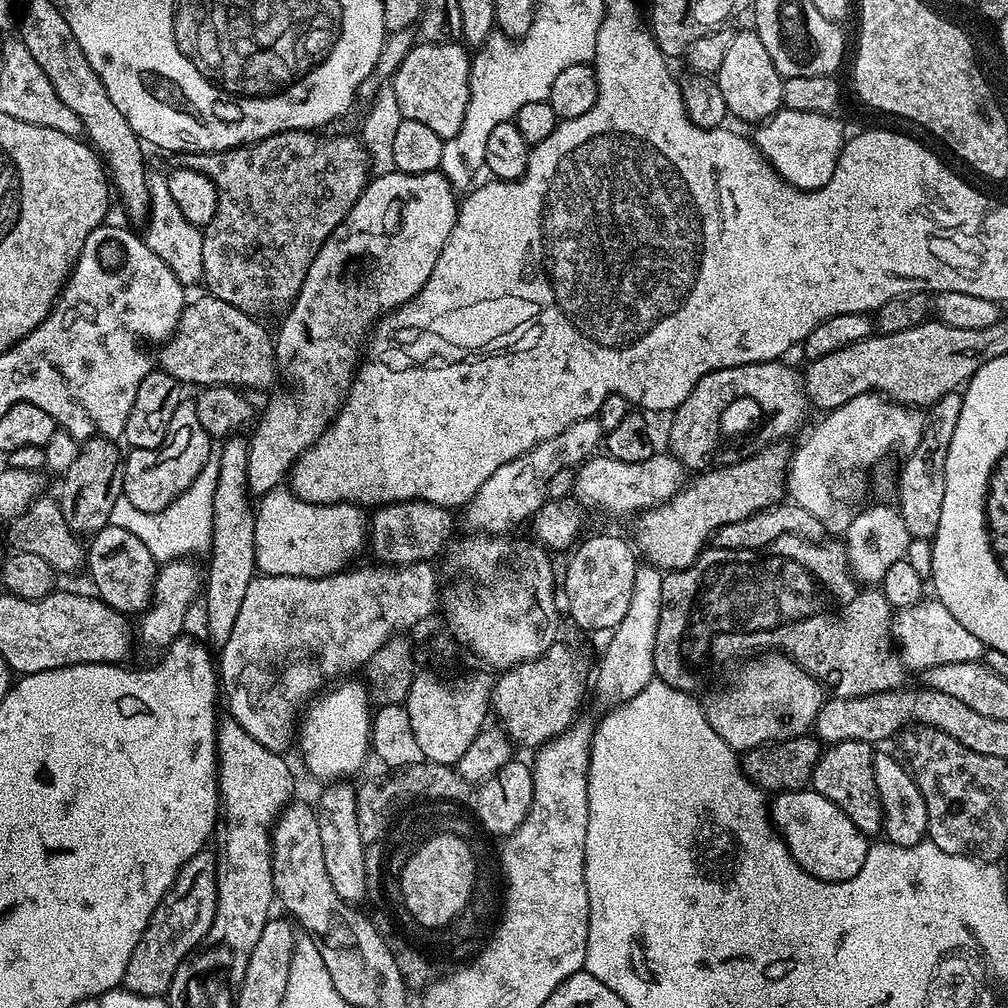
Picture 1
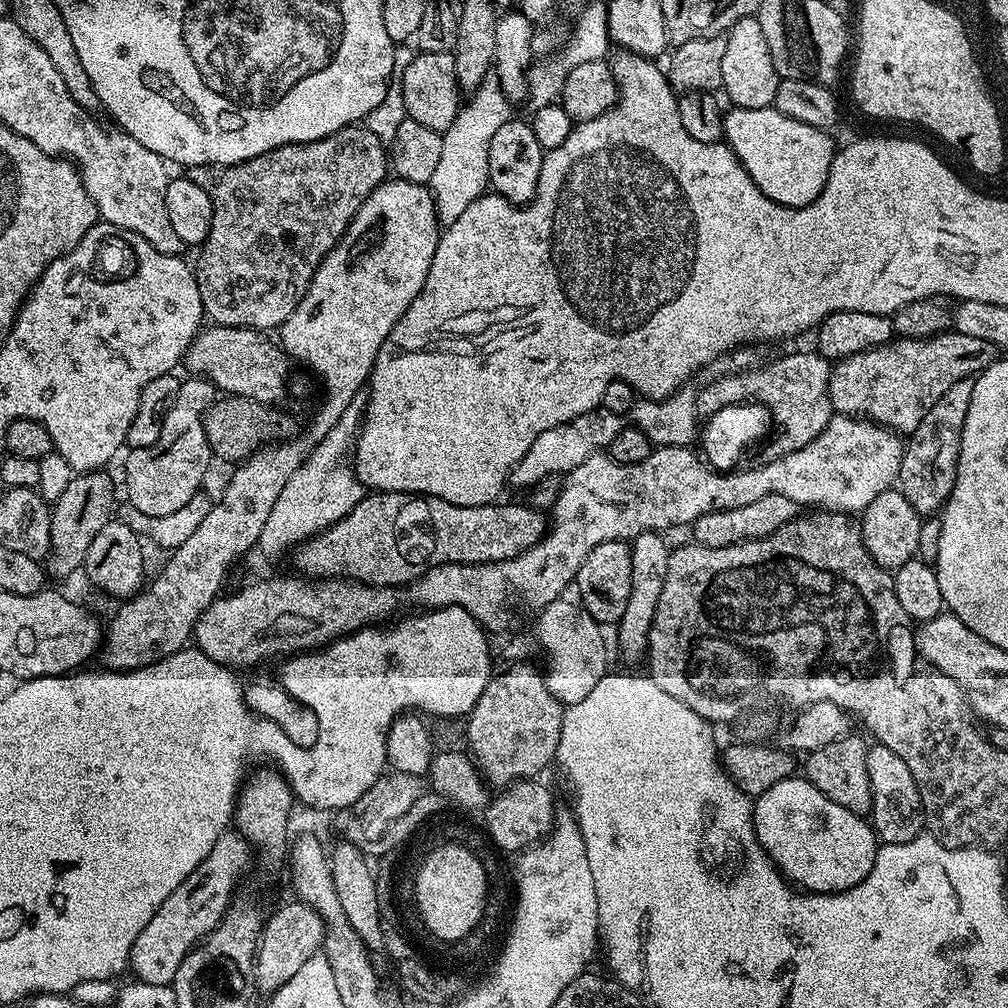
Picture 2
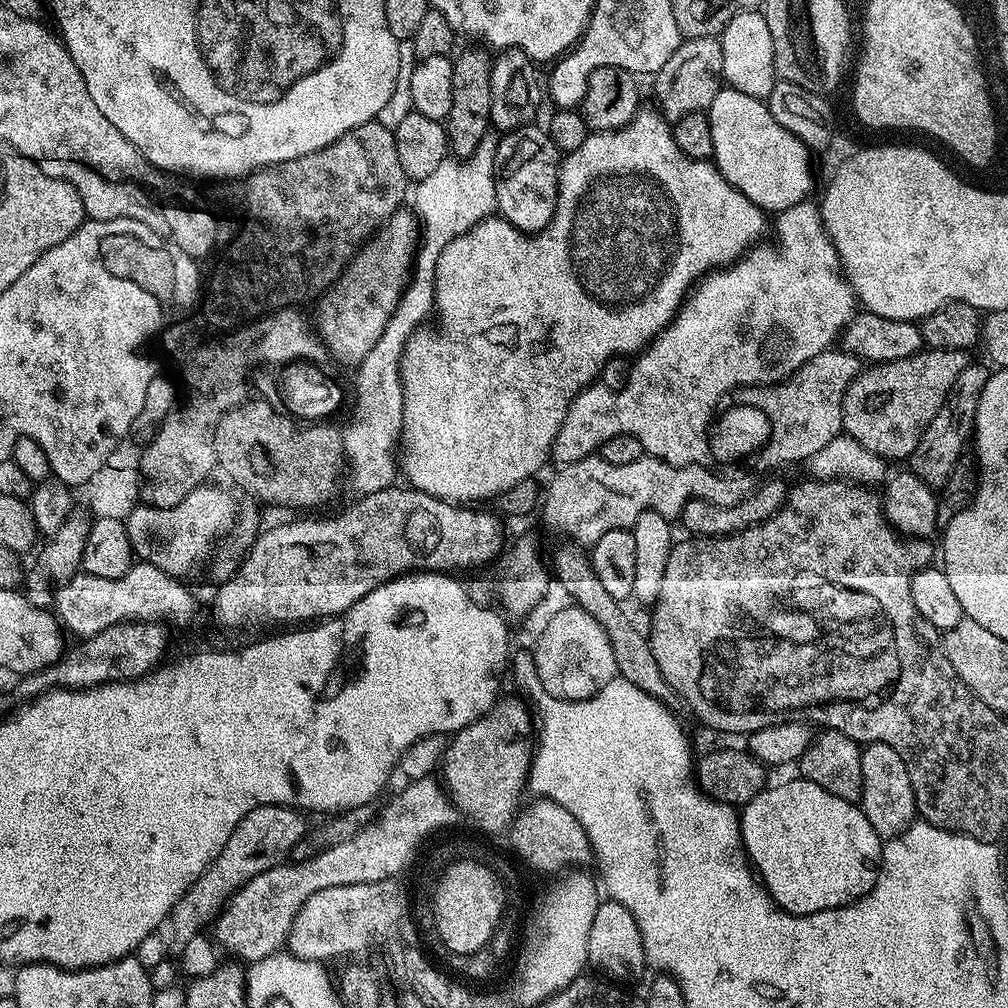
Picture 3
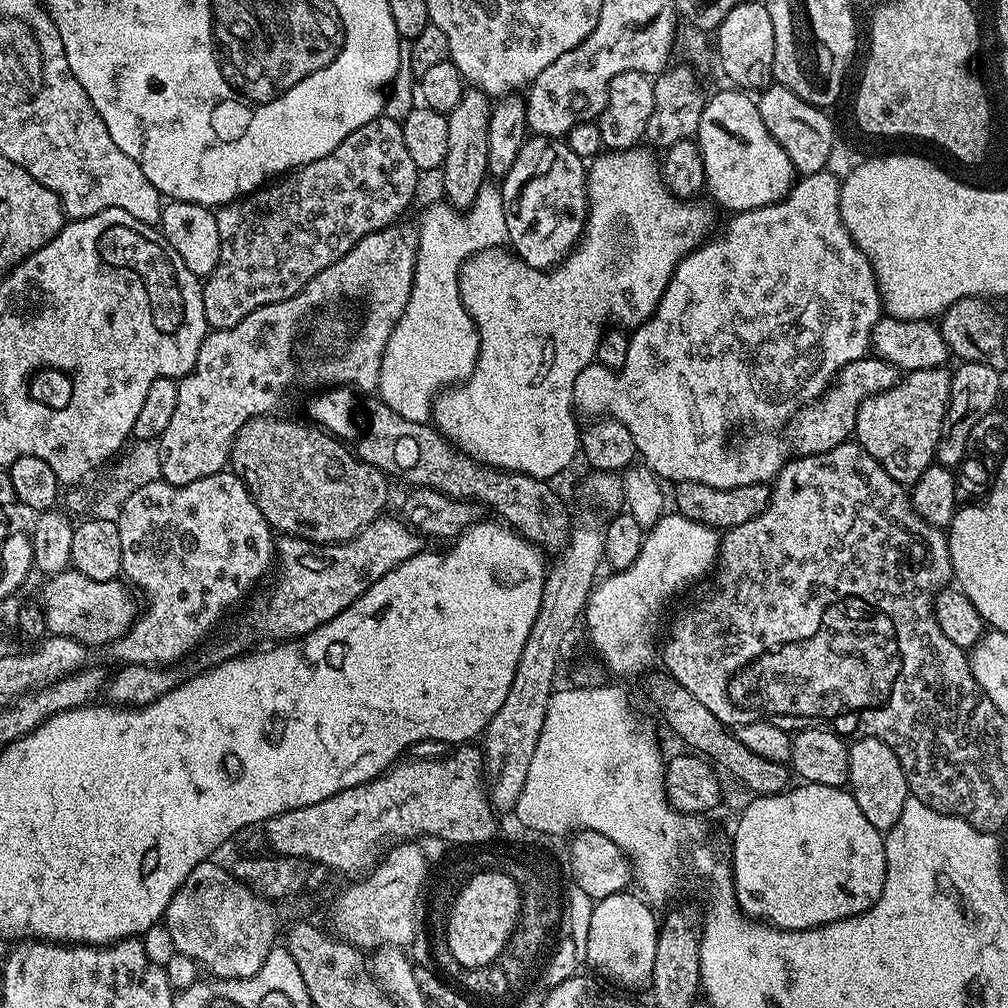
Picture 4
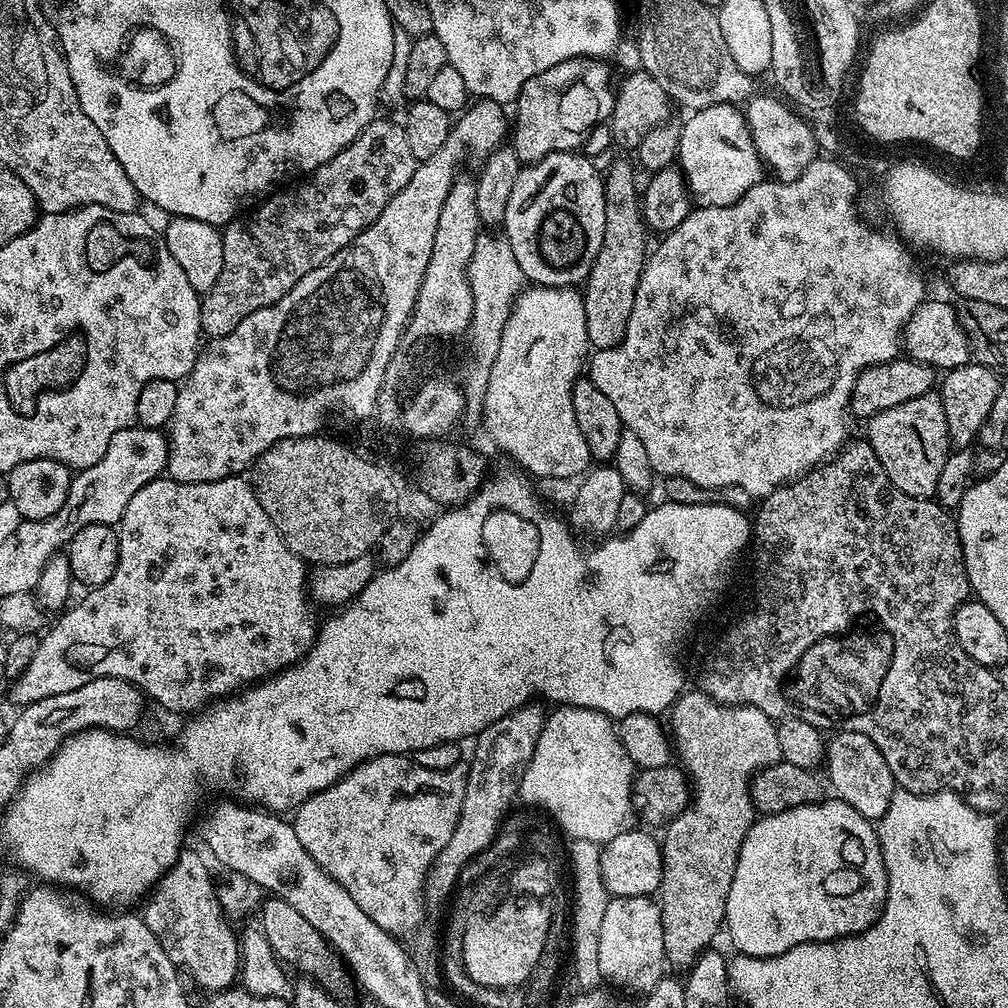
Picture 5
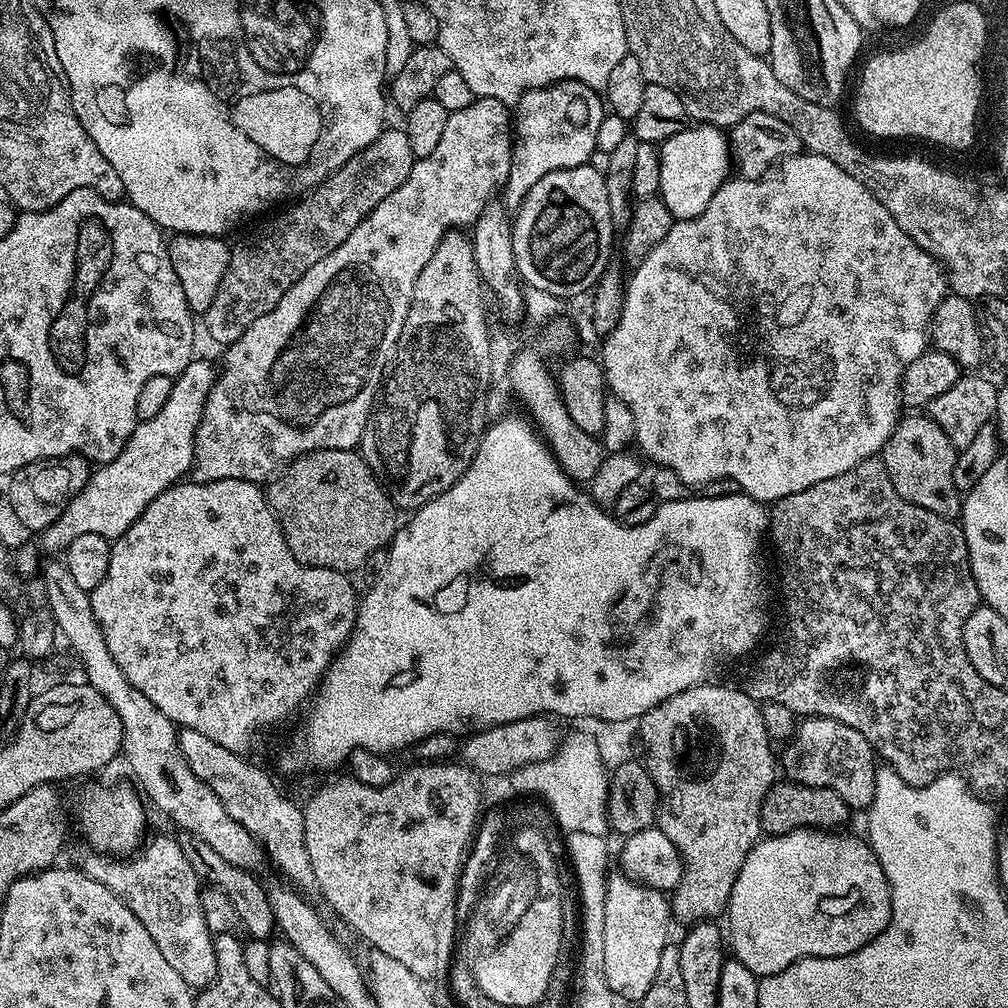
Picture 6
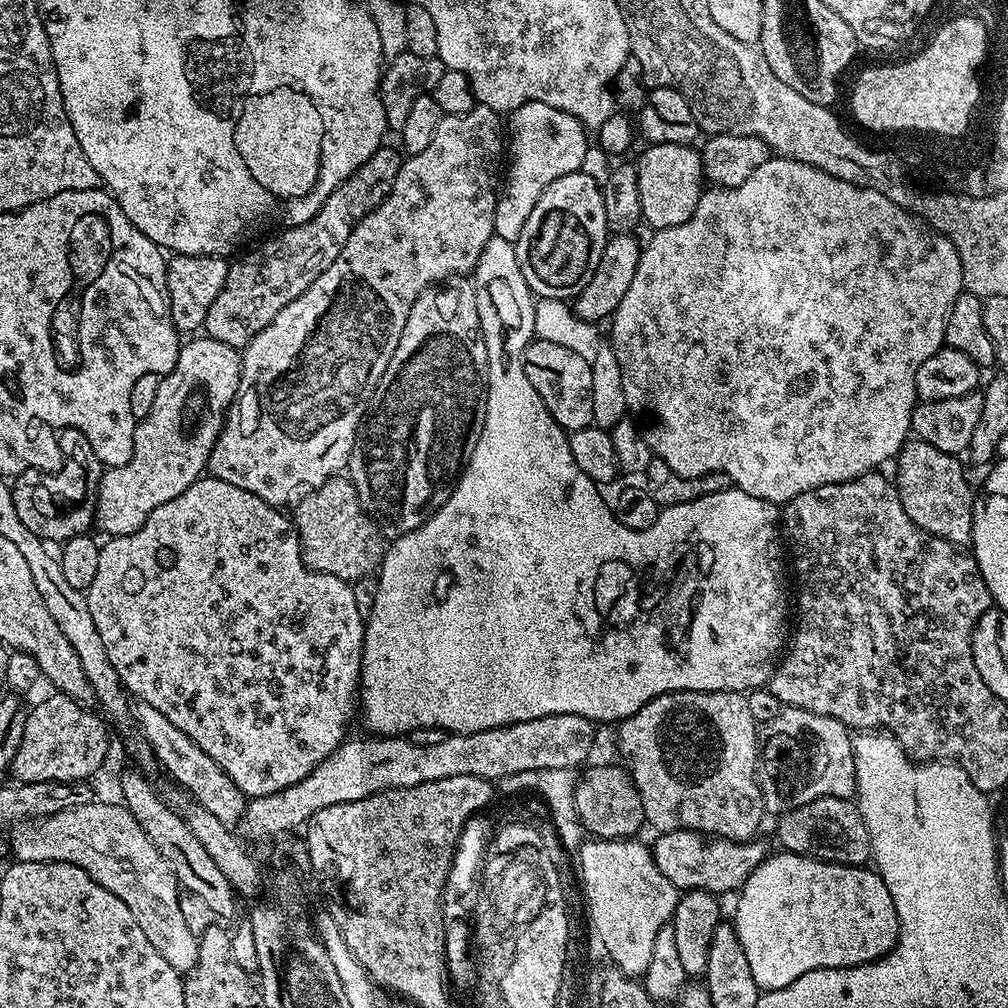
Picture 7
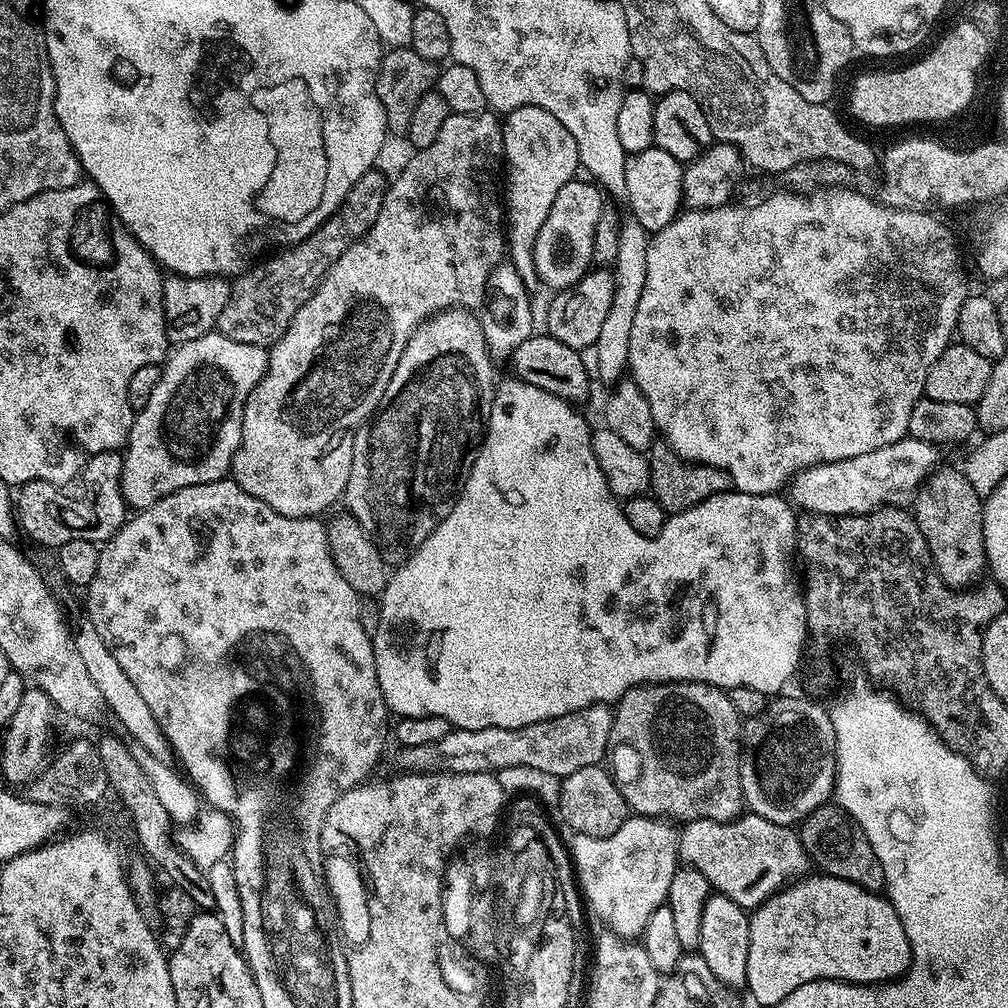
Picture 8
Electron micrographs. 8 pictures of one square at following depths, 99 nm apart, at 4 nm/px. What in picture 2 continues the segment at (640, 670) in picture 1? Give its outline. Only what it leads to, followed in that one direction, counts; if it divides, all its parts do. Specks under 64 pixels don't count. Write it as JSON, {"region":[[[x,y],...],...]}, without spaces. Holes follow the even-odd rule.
{"region":[[[659,531],[644,532],[631,541],[630,554],[630,602],[626,602],[626,614],[622,614],[615,629],[616,640],[620,643],[620,652],[628,660],[645,659],[648,650],[648,635],[654,618],[654,610],[658,606],[658,598],[662,594],[662,582],[666,582],[666,566],[670,544],[663,540]]]}

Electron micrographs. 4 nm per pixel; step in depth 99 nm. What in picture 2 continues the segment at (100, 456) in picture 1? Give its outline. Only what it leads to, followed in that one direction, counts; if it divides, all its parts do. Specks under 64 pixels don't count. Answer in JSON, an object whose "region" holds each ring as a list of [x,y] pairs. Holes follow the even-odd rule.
{"region":[[[97,470],[73,475],[70,486],[62,490],[62,498],[51,505],[52,546],[46,557],[46,572],[49,577],[79,573],[84,566],[86,550],[90,550],[90,542],[94,542],[98,530],[102,530],[102,526],[113,515],[112,480],[106,473],[107,471]]]}

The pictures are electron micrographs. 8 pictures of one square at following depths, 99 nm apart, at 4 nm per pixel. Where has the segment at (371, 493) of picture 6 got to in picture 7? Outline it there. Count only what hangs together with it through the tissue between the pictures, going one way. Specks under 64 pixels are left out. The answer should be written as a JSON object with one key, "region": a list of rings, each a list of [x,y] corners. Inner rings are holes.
{"region":[[[332,477],[303,496],[292,518],[300,534],[300,553],[309,571],[334,574],[349,582],[373,575],[383,563],[386,540],[384,544],[379,523],[365,511],[351,479]]]}

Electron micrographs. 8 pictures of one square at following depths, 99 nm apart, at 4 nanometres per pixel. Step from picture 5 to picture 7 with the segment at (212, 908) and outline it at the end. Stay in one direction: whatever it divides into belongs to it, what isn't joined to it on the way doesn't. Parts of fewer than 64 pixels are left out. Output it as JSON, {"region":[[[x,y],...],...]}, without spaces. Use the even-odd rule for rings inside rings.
{"region":[[[92,800],[89,804],[77,803],[73,807],[64,808],[61,812],[52,813],[44,819],[30,819],[17,823],[12,832],[12,852],[19,862],[70,862],[102,886],[110,890],[126,906],[130,906],[130,914],[134,914],[134,919],[138,926],[142,926],[146,938],[174,966],[174,970],[181,974],[187,974],[198,962],[200,953],[200,938],[192,932],[187,925],[186,918],[180,909],[181,889],[176,882],[174,870],[168,865],[168,859],[158,850],[146,830],[130,814],[130,810],[125,808],[123,803],[107,804],[104,800]]]}

